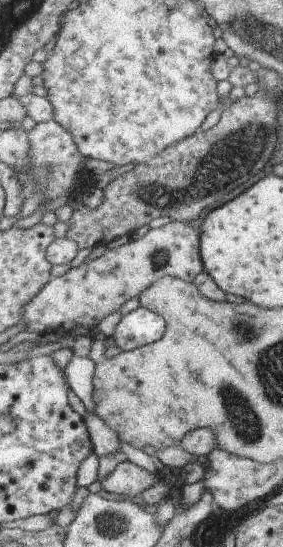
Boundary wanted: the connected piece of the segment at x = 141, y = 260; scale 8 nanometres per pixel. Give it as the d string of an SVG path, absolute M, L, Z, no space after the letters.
M173 221L164 227L151 229L144 237L130 239L128 243L107 251L101 258L92 263L83 263L78 267L70 268L60 277L52 277L46 288L27 305L22 322L27 322L24 331L53 331L66 333L73 327L98 328L108 316L117 312L125 302L135 296L140 297L149 287L165 277L179 277L194 282L196 276L203 272L204 262L200 251L200 233L183 221Z

